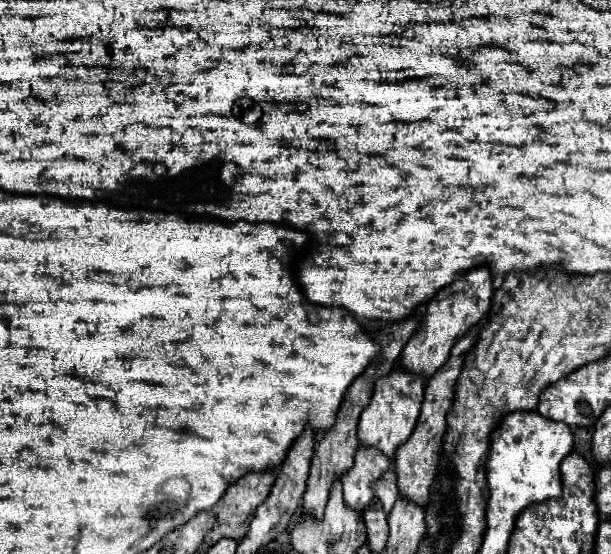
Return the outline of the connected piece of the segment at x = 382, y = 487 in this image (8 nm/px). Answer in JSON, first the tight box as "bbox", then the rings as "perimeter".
{"bbox":[372,469,398,513],"perimeter":[[[388,469],[380,479],[376,479],[376,483],[372,483],[374,495],[380,499],[380,503],[384,505],[384,511],[390,513],[394,501],[398,499],[398,487],[396,487],[396,473],[392,469]]]}

